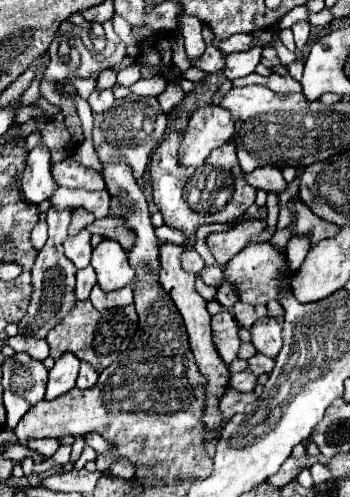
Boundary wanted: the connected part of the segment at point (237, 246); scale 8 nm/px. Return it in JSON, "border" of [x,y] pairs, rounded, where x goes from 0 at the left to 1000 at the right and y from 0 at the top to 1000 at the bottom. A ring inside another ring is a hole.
{"border":[[[694,439],[677,447],[671,459],[631,467],[631,471],[597,471],[591,475],[591,495],[603,499],[614,523],[643,535],[643,527],[654,527],[654,519],[666,519],[666,511],[677,511],[683,503],[694,503],[711,483],[734,471],[746,471],[757,459],[751,443],[711,443]]]}

